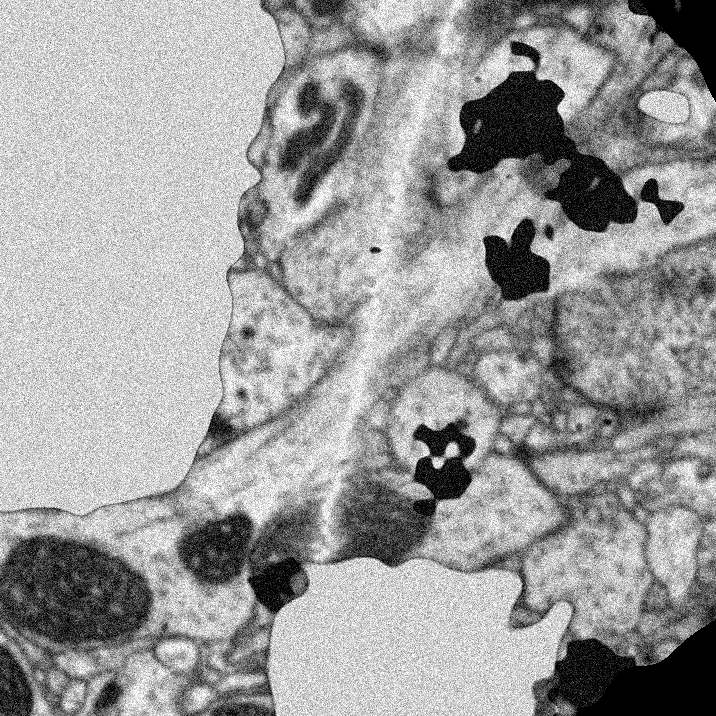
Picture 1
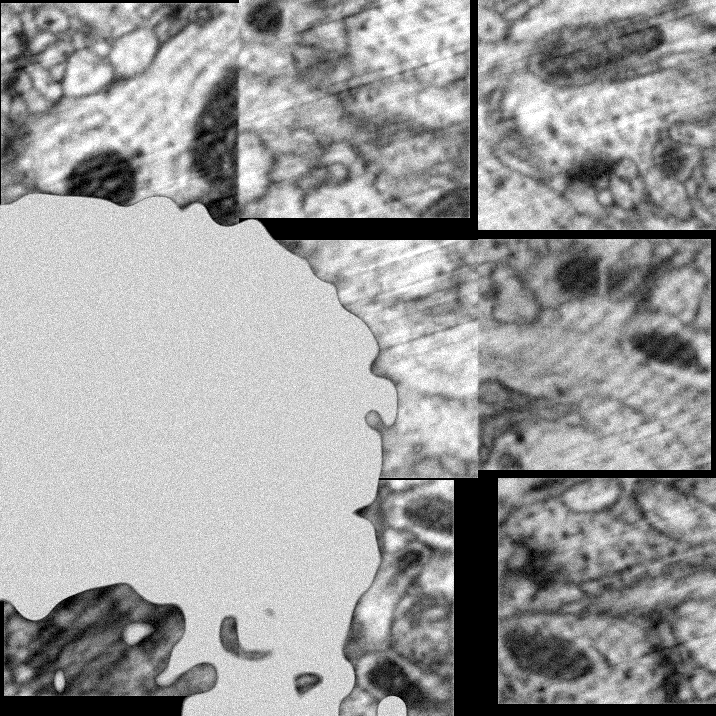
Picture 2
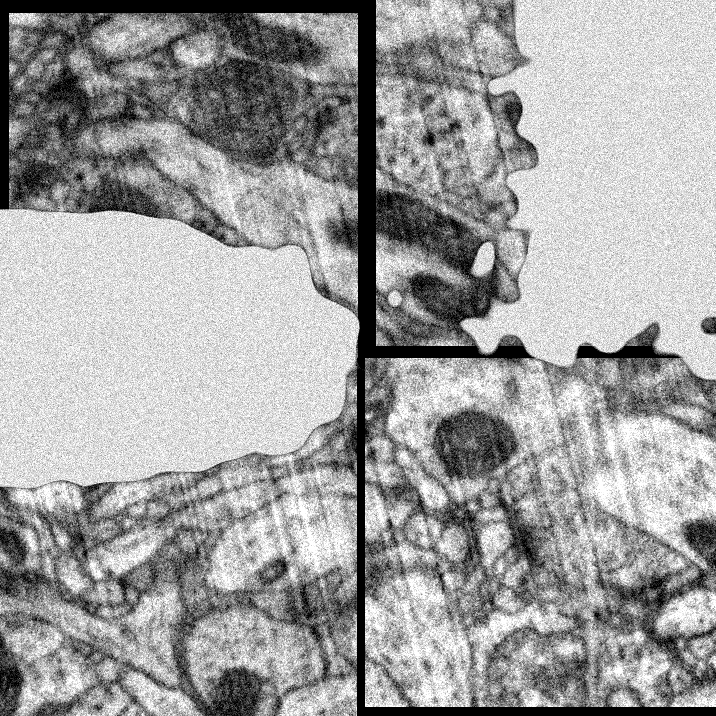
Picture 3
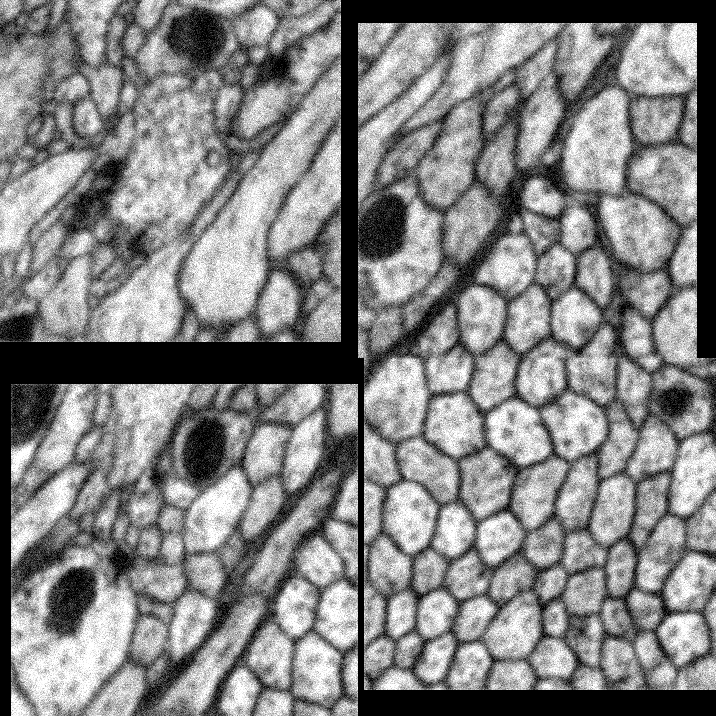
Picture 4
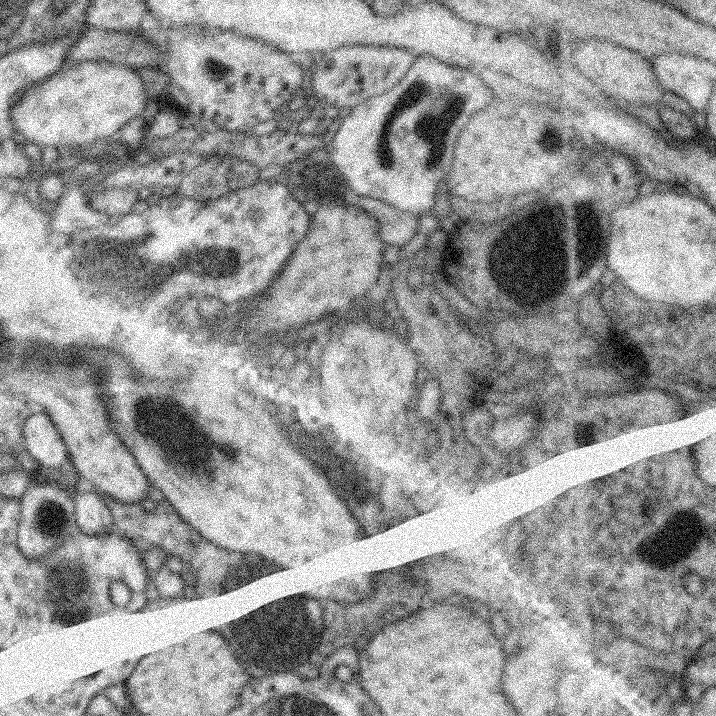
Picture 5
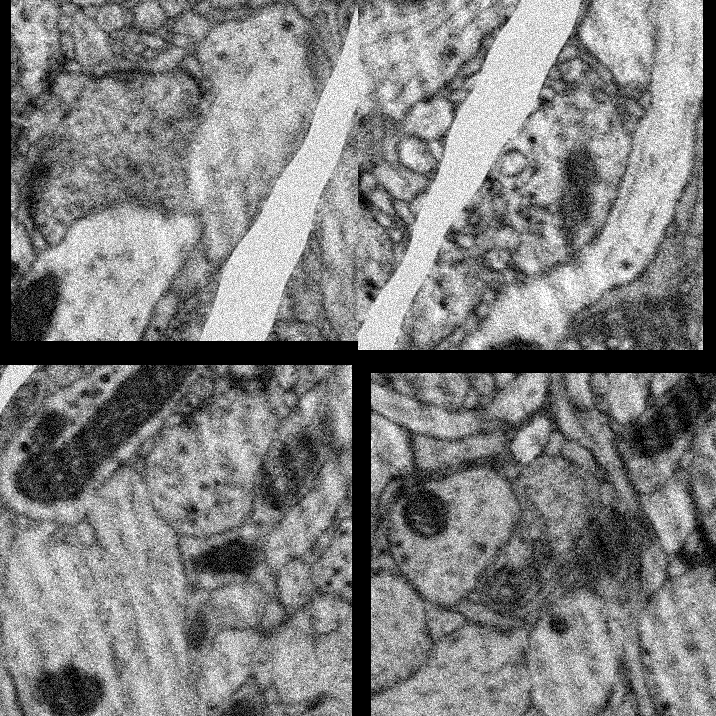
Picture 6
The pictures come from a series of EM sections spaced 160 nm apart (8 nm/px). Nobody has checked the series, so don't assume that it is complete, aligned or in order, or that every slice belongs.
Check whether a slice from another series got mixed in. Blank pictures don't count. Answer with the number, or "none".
4

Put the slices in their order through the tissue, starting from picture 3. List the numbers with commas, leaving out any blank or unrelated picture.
3, 6, 2, 1, 5

